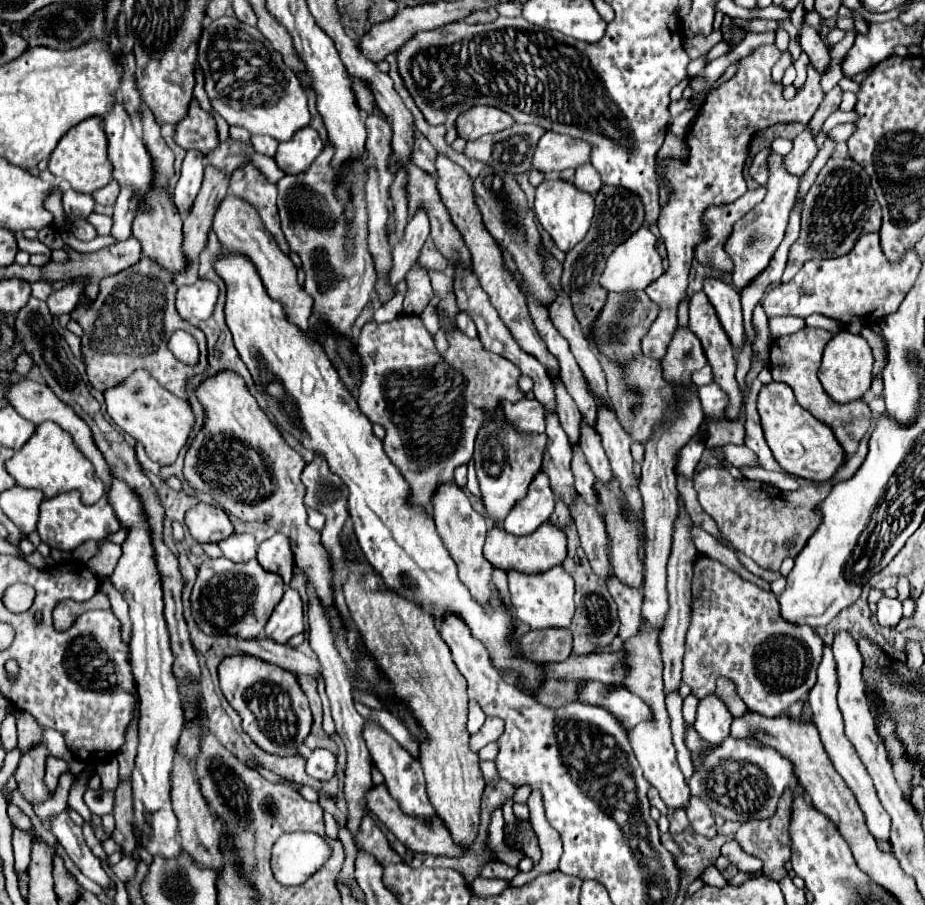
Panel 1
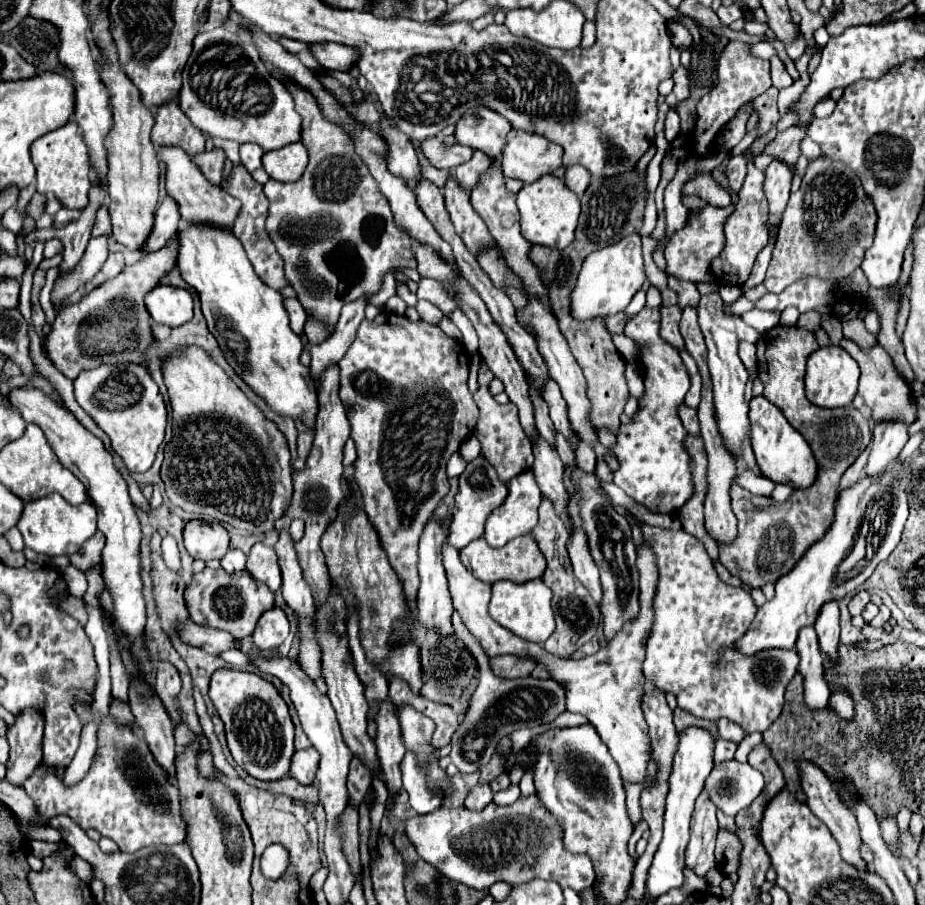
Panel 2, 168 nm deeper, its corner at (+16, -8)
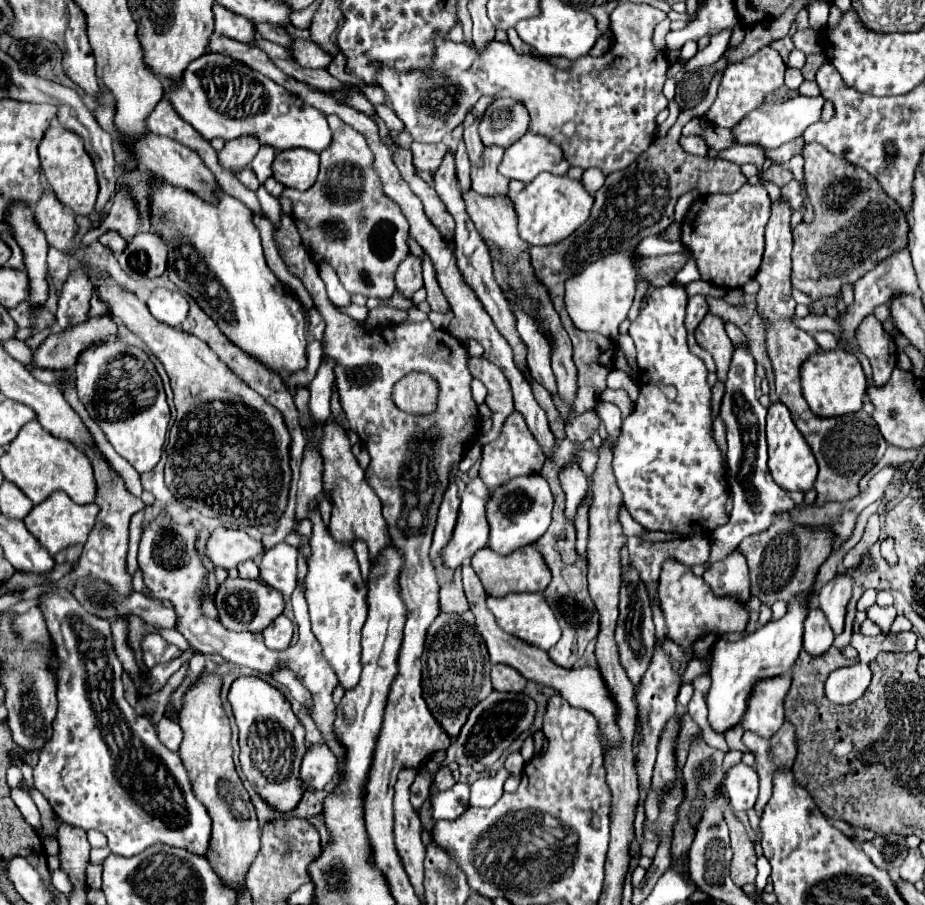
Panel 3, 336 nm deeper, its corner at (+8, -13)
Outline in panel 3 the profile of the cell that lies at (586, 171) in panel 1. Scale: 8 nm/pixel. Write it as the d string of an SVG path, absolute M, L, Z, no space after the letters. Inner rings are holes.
M588 168L588 170L584 170L582 184L584 184L584 188L586 188L590 194L594 194L598 188L602 188L604 180L606 180L606 176L604 176L600 170L596 170L596 168Z

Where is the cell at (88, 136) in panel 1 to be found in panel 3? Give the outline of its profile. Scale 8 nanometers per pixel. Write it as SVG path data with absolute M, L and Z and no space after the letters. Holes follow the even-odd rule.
M52 124L38 146L38 154L40 154L44 176L48 178L48 184L52 186L56 198L62 204L70 206L74 214L90 216L96 204L96 196L98 196L98 182L96 182L92 158L84 150L80 136L76 136L74 132L68 132L60 124Z

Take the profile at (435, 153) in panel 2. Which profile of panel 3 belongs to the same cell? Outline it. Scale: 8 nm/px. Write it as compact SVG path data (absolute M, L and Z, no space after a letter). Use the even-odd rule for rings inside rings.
M412 142L412 154L414 154L414 164L416 170L428 170L428 172L436 172L436 168L440 166L444 154L448 152L446 144L420 144L420 142Z

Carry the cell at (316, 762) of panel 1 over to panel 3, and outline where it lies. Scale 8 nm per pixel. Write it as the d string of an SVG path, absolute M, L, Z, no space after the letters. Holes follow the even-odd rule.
M316 742L306 750L300 776L308 788L322 790L326 784L332 782L336 772L338 772L338 758L330 752L326 742Z

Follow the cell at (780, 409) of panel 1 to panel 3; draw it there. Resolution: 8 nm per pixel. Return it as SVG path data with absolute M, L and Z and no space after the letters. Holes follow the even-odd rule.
M776 402L768 408L766 436L768 436L768 454L770 454L768 466L770 466L770 472L772 472L772 478L776 480L776 484L782 486L784 490L802 490L802 492L812 490L816 474L818 474L814 454L812 454L808 442L804 440L804 436L800 434L800 430L796 428L796 424L792 422L790 410L782 402Z

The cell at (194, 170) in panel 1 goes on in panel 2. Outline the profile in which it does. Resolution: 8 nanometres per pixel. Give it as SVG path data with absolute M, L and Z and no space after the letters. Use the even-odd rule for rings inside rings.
M166 197L156 211L156 223L146 241L144 251L148 253L148 251L158 251L160 247L164 247L172 239L172 235L178 231L178 221L180 221L180 213L178 213L176 201L172 201L172 197Z

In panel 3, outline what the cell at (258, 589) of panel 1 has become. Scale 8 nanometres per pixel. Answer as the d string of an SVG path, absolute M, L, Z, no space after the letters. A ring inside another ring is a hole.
M228 578L220 584L216 594L216 606L220 612L220 622L224 628L232 632L262 632L274 618L278 618L284 610L284 598L280 592L268 588L262 580L242 580Z

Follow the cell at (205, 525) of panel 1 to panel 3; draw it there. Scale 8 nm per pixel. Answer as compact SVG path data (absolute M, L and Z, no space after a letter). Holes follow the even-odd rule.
M218 528L212 532L206 554L214 562L216 568L236 568L244 560L252 560L260 554L264 554L264 546L260 540L250 538L242 530L226 530Z

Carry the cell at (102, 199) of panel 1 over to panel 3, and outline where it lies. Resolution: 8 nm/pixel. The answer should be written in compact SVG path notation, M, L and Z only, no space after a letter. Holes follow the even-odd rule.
M106 232L106 234L102 234L100 238L98 238L104 246L108 246L112 252L124 252L124 248L128 246L128 242L118 234L118 232Z

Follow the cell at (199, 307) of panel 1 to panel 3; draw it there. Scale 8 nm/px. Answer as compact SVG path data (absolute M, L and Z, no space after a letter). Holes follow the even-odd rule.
M154 288L148 298L148 308L156 320L174 328L180 328L180 324L188 316L188 302L176 290L172 292L166 288Z

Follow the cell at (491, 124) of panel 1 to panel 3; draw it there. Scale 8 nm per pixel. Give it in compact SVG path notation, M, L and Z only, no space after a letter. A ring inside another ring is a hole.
M500 98L488 106L480 124L480 138L484 146L508 148L528 132L530 116L518 100Z

